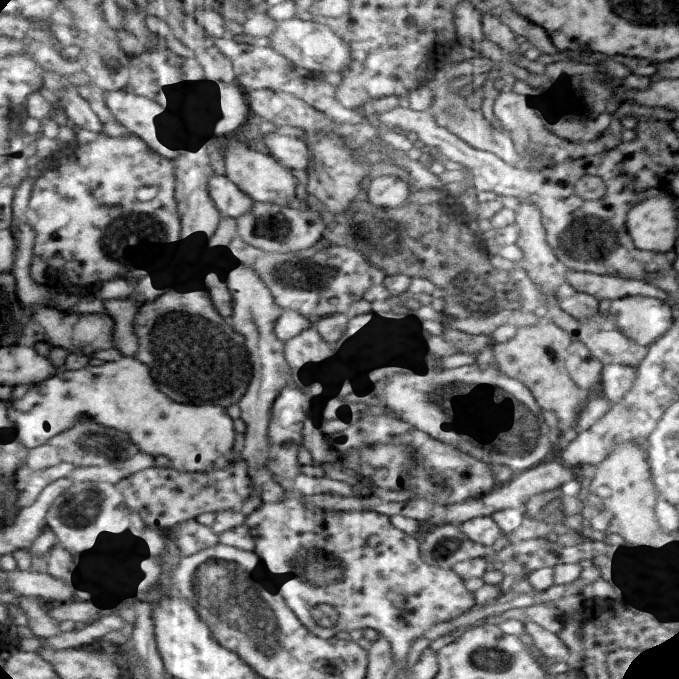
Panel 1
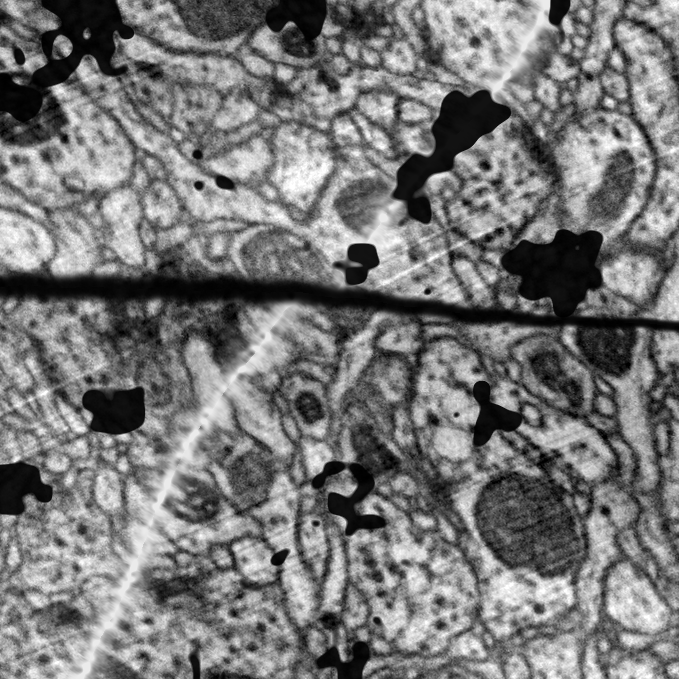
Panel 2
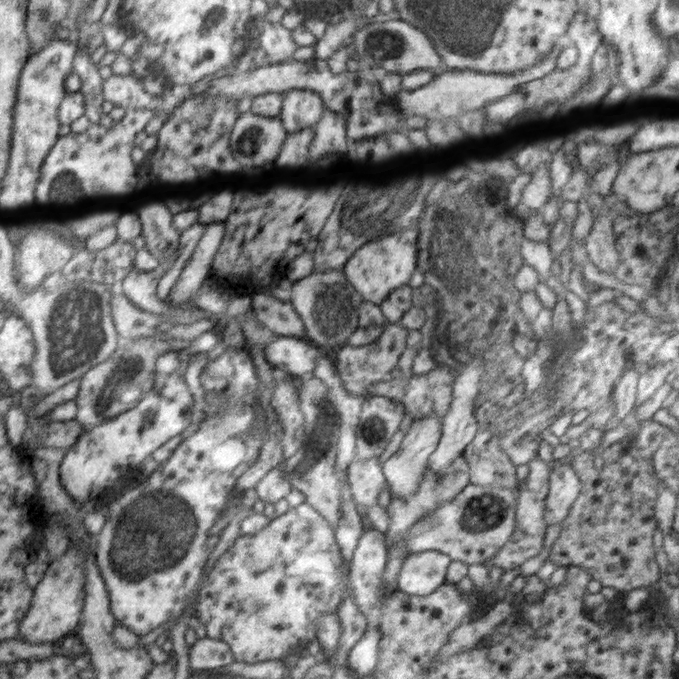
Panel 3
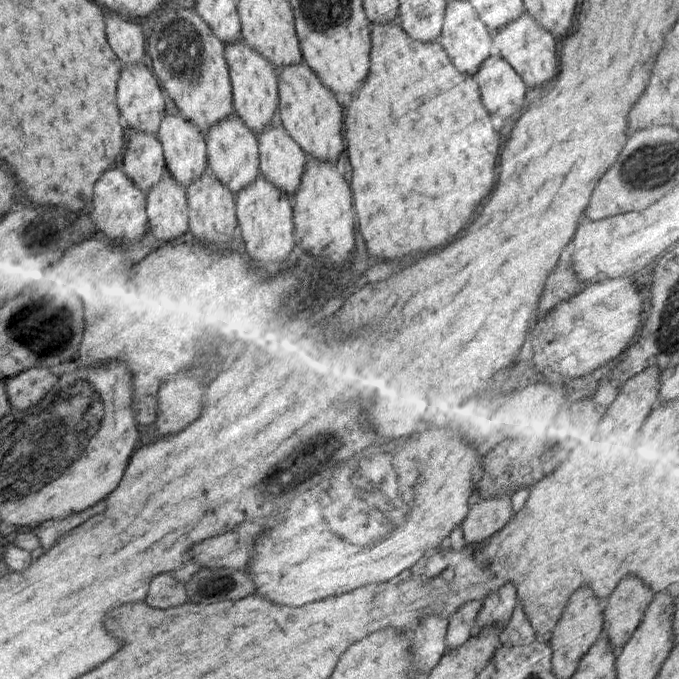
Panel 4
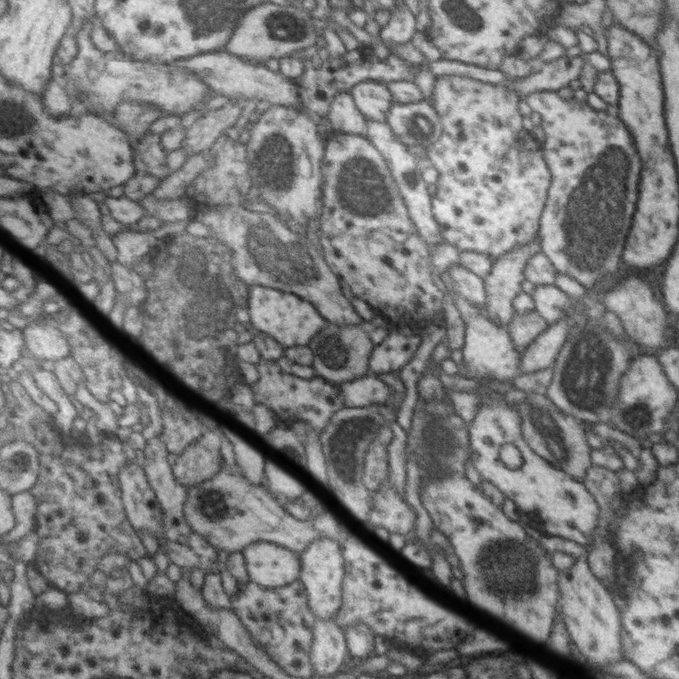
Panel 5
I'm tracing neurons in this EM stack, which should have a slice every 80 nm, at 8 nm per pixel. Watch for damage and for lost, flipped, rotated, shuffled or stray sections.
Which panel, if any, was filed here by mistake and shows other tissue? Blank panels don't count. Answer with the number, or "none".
4

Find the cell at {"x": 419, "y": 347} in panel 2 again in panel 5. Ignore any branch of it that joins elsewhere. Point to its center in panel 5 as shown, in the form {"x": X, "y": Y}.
{"x": 362, "y": 393}

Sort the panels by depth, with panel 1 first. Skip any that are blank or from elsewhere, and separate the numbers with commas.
1, 5, 3, 2

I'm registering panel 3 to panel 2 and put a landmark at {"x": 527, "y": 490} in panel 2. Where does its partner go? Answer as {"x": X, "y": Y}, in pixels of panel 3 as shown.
{"x": 154, "y": 500}

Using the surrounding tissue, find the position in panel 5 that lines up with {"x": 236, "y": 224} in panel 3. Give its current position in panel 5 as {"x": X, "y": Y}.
{"x": 427, "y": 270}

